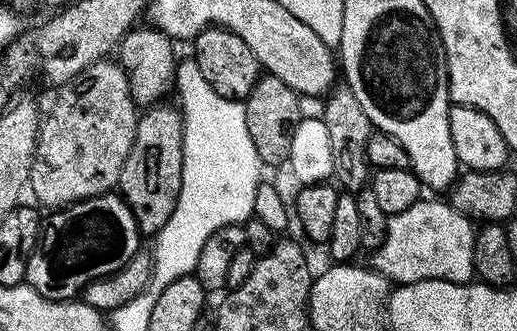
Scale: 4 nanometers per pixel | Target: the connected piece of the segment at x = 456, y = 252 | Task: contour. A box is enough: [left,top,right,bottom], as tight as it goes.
[371,198,474,285]

